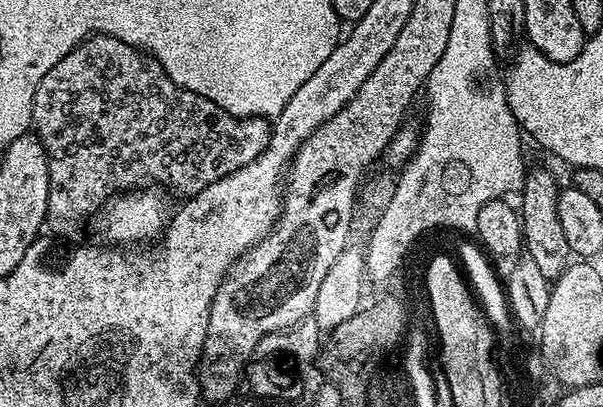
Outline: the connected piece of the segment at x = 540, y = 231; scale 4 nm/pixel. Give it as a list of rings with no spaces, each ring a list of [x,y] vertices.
[[[541,168],[541,170],[530,169],[526,173],[525,183],[519,193],[523,250],[531,260],[535,260],[536,267],[543,272],[543,276],[548,280],[558,278],[571,261],[567,236],[563,232],[563,224],[559,224],[558,193],[559,180],[548,168]]]

